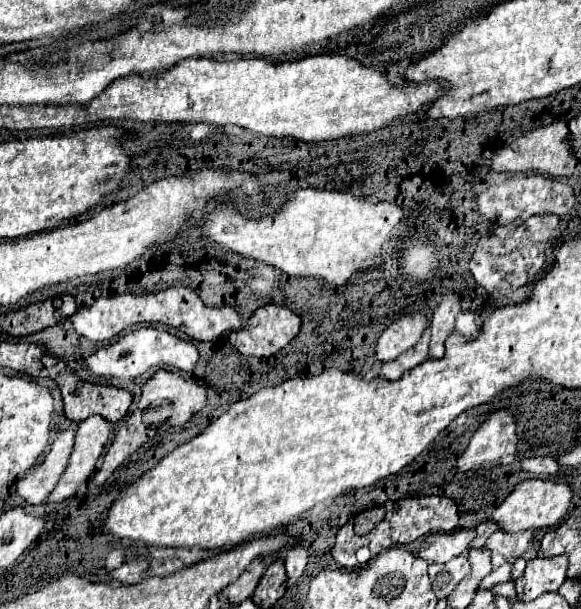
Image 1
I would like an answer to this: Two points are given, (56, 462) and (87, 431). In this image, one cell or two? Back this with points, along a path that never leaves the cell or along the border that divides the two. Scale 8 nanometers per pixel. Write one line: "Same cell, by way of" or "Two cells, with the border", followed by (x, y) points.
Two cells, with the border (43, 503), (46, 497), (51, 495), (53, 488), (58, 484), (62, 473), (66, 470), (75, 443), (74, 427)

